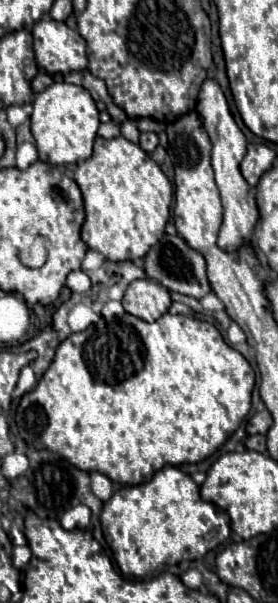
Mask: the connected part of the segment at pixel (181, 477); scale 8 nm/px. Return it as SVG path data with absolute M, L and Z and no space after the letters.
M167 466L145 484L123 486L103 506L100 522L113 558L125 576L141 578L163 565L199 560L223 544L229 534L229 514L199 496L189 474Z

